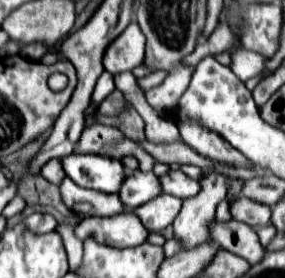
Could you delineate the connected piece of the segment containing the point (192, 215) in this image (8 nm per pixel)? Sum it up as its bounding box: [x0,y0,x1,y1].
[174,171,226,249]

